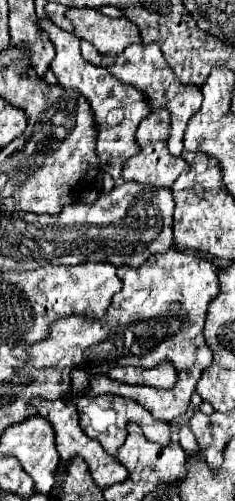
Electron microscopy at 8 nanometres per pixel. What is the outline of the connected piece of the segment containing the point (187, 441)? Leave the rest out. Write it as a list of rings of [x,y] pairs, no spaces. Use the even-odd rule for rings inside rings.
[[[183,426],[179,430],[179,444],[187,452],[187,456],[199,456],[199,444],[197,444],[197,440],[195,440],[189,426]]]

